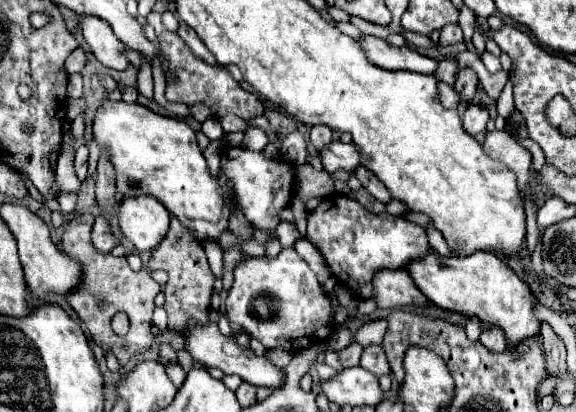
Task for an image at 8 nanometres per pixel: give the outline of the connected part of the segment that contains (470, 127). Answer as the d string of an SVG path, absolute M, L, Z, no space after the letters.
M470 104L462 116L464 122L464 130L472 136L486 132L486 124L488 124L488 110L482 104Z

